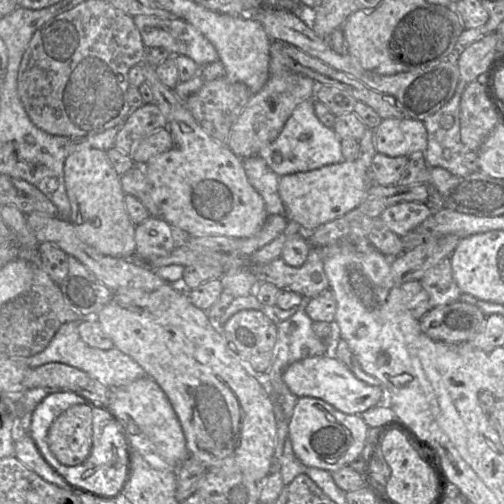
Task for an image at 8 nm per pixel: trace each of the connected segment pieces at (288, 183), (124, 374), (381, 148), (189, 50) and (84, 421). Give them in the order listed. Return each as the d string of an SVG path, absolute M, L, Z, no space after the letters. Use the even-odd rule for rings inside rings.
M343 160L311 171L281 176L278 192L284 204L285 216L302 226L306 232L311 232L356 208L373 184L370 169L356 160Z
M77 321L62 324L47 347L40 353L24 358L24 363L30 368L37 368L50 362L63 363L88 373L110 389L147 376L144 369L137 362L117 348L101 350L84 343L78 333L78 324Z
M409 117L382 119L374 130L377 152L389 156L410 156L417 151L425 152L428 132L424 122Z
M139 15L134 21L147 49L165 48L172 56L187 56L200 67L218 60L213 44L182 19Z
M93 403L76 404L52 423L47 443L53 456L65 466L82 464L92 449Z

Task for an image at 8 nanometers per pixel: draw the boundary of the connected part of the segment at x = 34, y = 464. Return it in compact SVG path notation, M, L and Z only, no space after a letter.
M25 436L21 440L15 442L14 456L45 481L70 490L70 483L44 460L34 440L30 436Z

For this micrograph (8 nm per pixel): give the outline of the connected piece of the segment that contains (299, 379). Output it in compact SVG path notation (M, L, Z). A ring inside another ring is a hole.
M332 353L292 363L284 370L282 380L289 391L298 398L319 398L345 414L360 415L372 407L385 403L385 388L382 385L376 387L362 382Z

